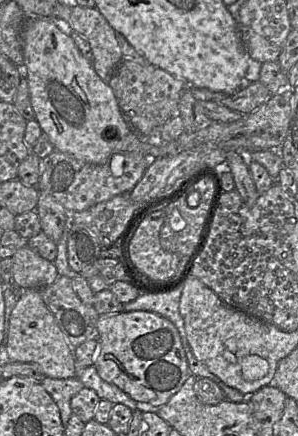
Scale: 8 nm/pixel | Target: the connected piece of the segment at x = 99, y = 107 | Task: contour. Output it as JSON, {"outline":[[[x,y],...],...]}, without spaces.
{"outline":[[[28,18],[23,31],[23,55],[35,119],[55,150],[93,165],[106,163],[110,156],[120,151],[139,152],[153,158],[169,157],[163,146],[166,143],[160,141],[158,136],[144,138],[132,129],[112,88],[96,73],[92,61],[81,54],[71,34],[66,34],[51,18]]]}

